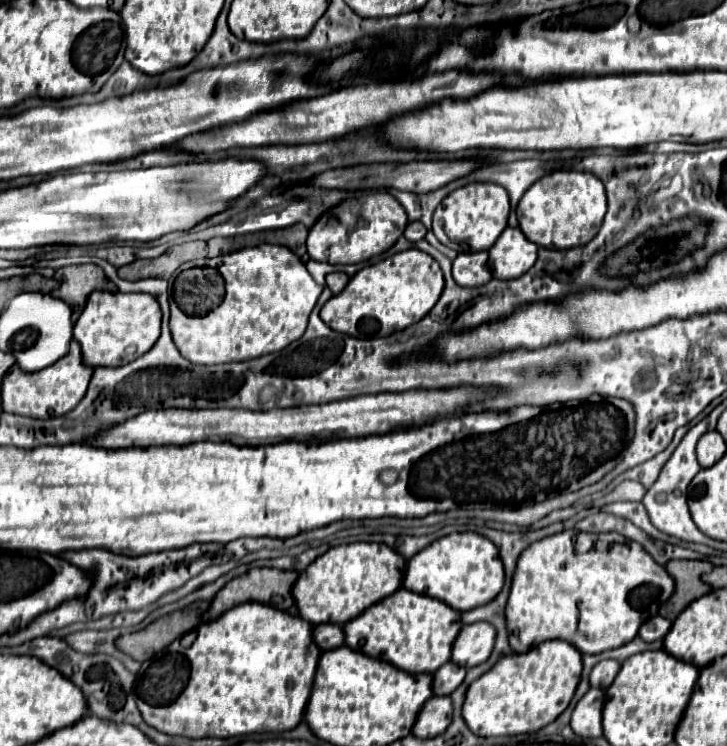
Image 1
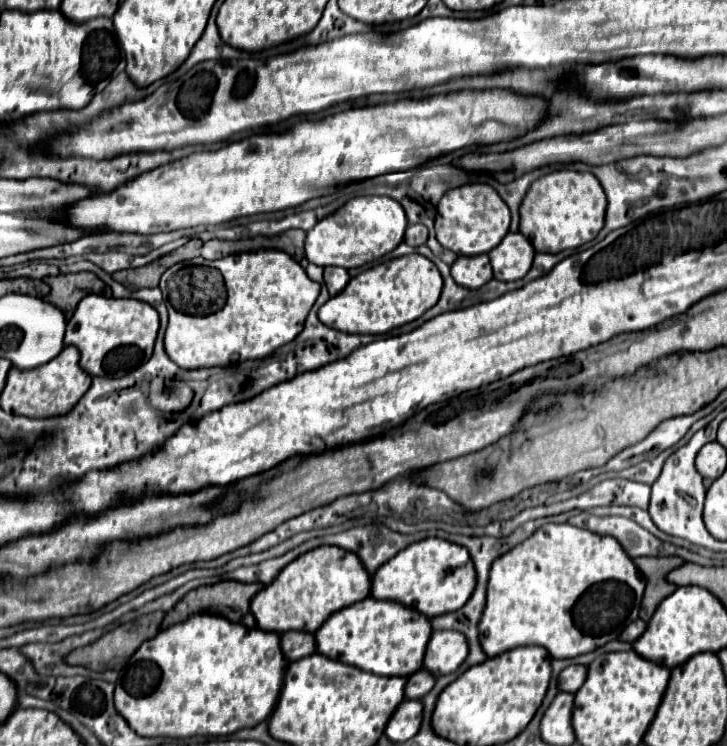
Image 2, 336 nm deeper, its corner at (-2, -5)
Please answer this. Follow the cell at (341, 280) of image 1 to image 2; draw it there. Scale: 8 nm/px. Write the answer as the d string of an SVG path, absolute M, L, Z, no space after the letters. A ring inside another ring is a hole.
M329 266L325 268L325 286L329 288L329 294L331 296L337 296L349 282L349 274L345 268L335 268L335 266Z

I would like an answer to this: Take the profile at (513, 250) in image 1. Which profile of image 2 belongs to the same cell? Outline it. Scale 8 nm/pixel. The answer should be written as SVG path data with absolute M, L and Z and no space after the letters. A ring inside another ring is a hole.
M509 232L505 240L501 240L501 244L493 248L493 252L489 252L493 274L497 280L503 282L523 278L531 268L533 256L535 256L535 248L521 232L517 234Z

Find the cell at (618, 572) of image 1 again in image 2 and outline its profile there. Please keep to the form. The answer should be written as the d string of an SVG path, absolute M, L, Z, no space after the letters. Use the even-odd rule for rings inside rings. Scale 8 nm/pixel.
M545 524L493 562L479 624L481 648L487 656L529 644L543 646L551 658L575 658L593 652L615 640L627 624L637 620L643 590L645 582L637 566L613 536L599 536L571 524Z

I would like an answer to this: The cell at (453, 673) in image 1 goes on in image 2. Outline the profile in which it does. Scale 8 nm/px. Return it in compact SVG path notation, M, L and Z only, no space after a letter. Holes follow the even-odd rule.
M421 668L421 672L415 672L413 676L407 678L405 698L421 698L433 688L433 684L435 684L435 678L425 668Z

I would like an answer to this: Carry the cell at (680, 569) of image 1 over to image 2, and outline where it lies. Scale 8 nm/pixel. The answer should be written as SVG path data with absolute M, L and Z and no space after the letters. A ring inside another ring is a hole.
M667 556L667 558L637 558L633 560L639 572L645 576L645 596L641 600L641 612L639 618L649 620L655 612L655 608L665 600L669 594L675 592L675 586L665 580L667 572L681 566L683 558L679 556Z

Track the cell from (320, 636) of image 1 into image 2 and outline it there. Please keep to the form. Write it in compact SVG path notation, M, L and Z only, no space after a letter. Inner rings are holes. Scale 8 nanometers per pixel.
M283 632L279 638L283 656L287 656L289 662L311 656L315 652L315 638L309 632Z

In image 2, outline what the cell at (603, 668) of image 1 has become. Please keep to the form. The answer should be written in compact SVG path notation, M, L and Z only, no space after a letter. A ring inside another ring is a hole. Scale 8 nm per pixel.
M567 666L565 670L561 670L559 674L559 690L561 692L571 692L575 694L577 688L581 688L581 684L585 682L585 666Z

